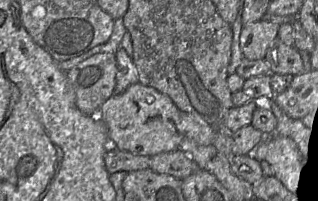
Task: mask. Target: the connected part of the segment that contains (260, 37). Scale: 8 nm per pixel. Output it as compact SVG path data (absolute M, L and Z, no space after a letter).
M264 19L243 25L240 47L245 58L264 60L267 51L277 40L279 25Z

